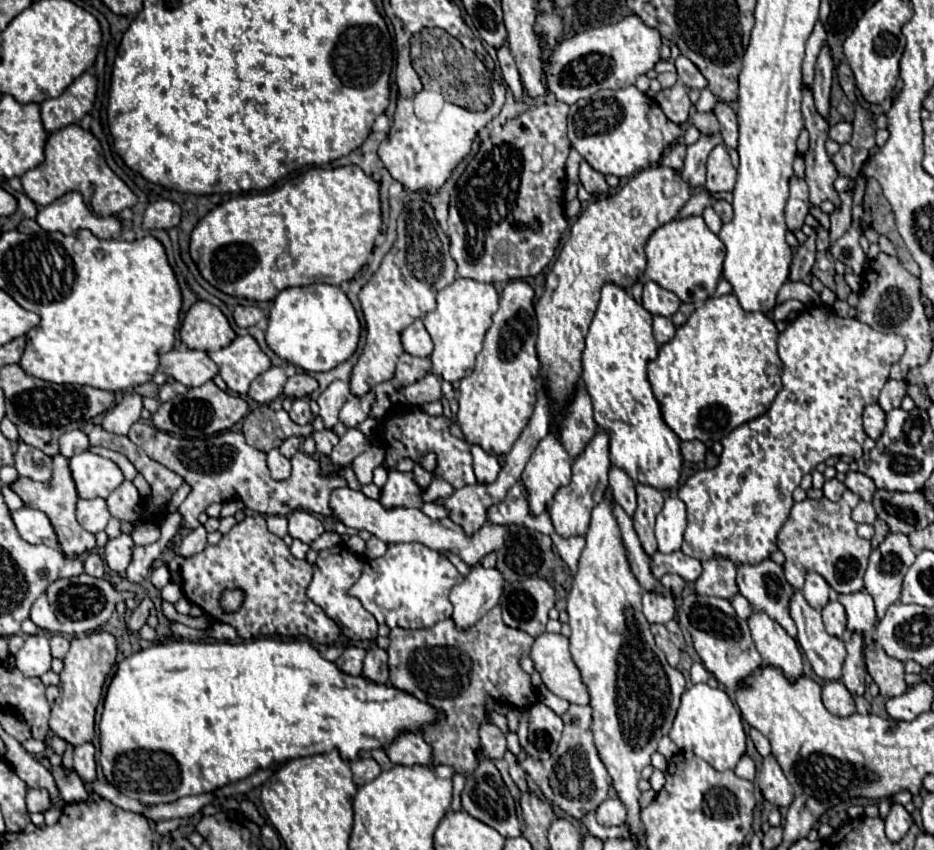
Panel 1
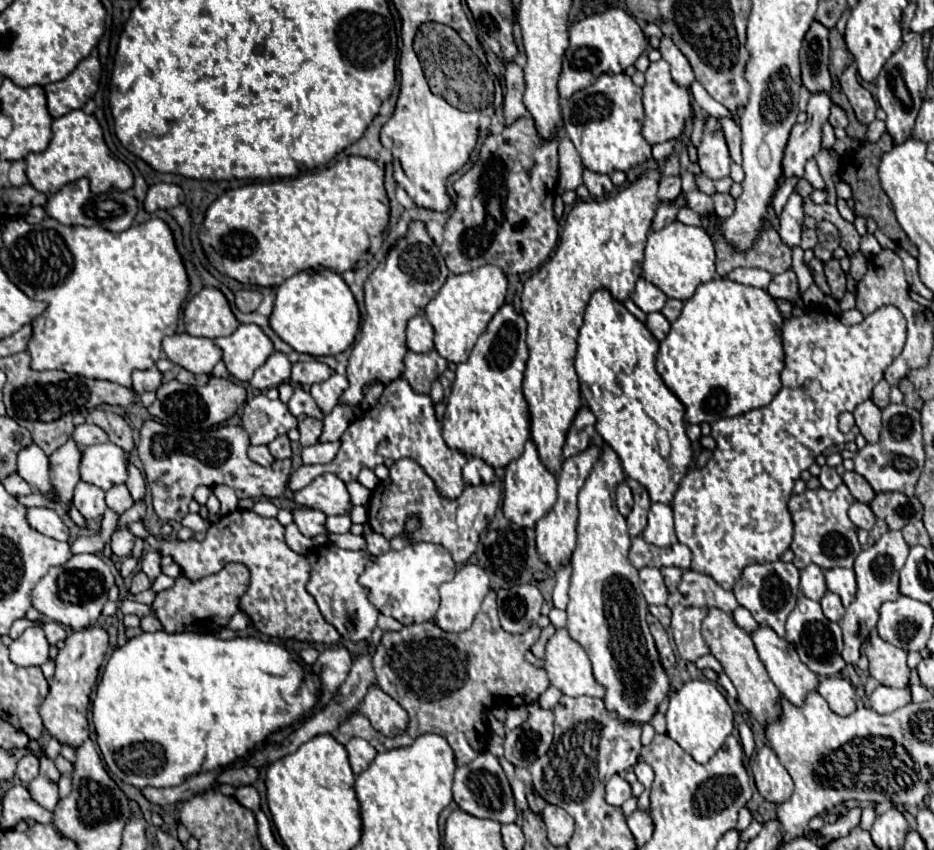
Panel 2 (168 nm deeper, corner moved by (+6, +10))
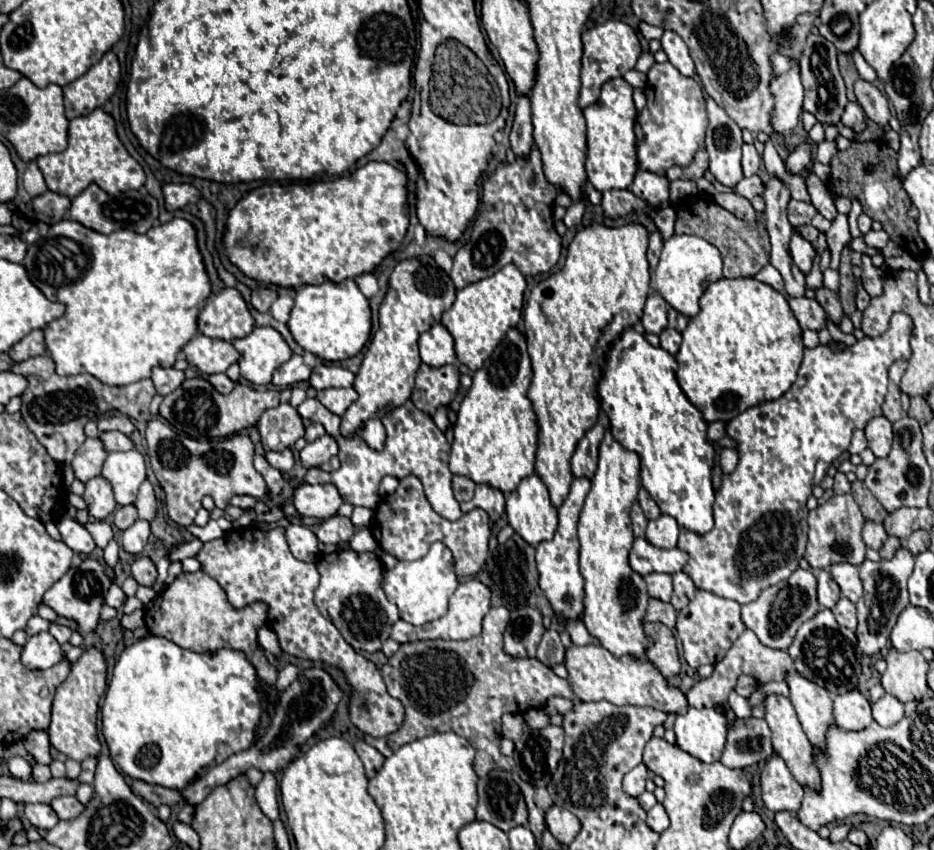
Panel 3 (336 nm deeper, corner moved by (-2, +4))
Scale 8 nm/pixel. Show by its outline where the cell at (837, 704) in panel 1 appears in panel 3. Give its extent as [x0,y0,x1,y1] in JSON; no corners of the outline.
[834,691,872,731]

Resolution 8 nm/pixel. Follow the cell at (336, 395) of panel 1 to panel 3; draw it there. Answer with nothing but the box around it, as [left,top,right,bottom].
[316,387,358,415]

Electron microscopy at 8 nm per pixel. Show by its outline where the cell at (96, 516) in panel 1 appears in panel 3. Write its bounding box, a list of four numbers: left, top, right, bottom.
[84,477,114,519]

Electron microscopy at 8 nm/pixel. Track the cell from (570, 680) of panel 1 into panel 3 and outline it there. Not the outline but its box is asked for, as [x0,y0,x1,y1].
[566,645,688,715]

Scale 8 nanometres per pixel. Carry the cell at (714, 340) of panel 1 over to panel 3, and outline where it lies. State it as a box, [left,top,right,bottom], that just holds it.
[676,277,802,423]

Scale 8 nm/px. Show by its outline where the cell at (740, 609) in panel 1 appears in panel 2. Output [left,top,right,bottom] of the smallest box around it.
[734,607,758,633]

